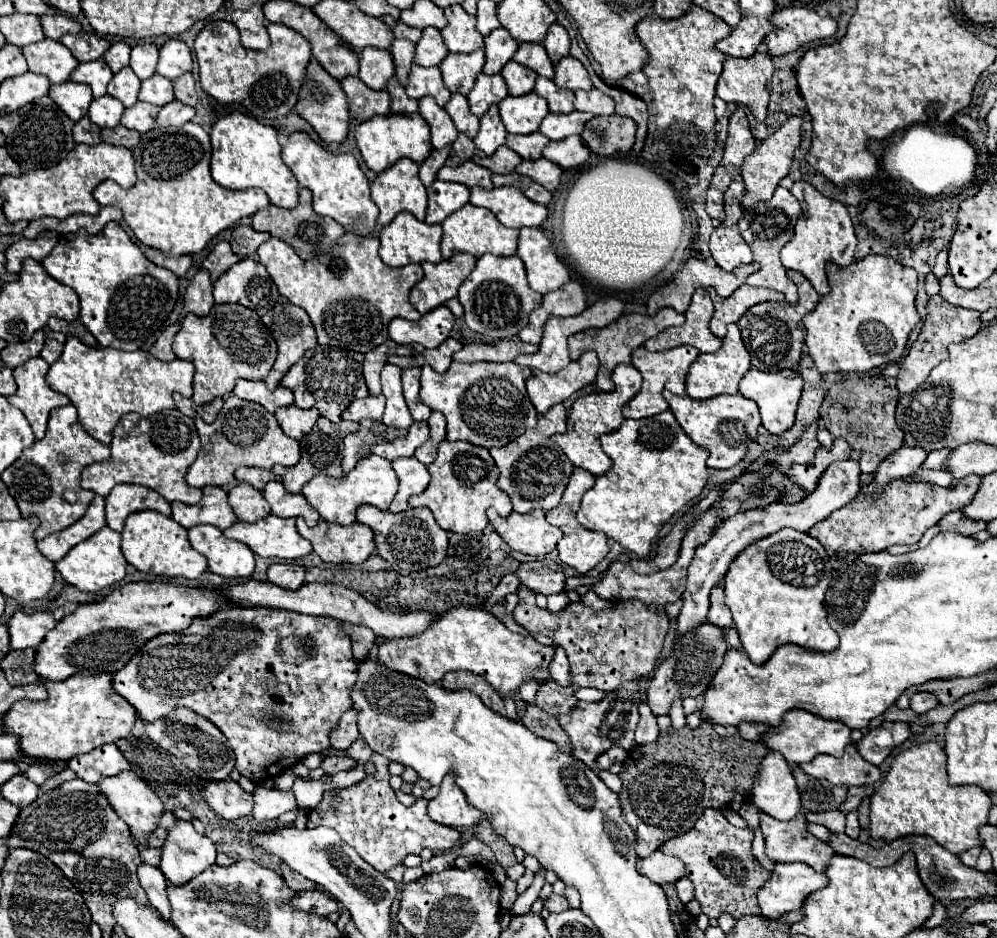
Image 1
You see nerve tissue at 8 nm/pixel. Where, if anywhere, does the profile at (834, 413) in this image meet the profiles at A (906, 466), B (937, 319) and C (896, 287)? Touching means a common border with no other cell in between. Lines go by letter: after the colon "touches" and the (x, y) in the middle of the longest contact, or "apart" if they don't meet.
A: touches (888, 455)
B: touches (896, 387)
C: touches (854, 374)

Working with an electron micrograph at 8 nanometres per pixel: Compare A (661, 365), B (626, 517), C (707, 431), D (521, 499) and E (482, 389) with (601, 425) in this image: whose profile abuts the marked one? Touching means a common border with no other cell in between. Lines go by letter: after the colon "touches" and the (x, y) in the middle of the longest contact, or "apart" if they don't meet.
A: touches (638, 389)
B: touches (605, 452)
C: apart
D: touches (556, 444)
E: apart

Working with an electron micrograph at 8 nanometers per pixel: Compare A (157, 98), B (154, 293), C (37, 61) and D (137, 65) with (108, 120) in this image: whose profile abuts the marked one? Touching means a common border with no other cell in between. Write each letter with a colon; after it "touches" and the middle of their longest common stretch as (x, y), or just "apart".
A: apart
B: apart
C: apart
D: apart

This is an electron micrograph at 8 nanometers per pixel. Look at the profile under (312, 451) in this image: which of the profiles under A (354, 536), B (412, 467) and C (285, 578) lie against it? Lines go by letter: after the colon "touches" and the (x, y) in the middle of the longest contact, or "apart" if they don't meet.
A: apart
B: apart
C: apart

